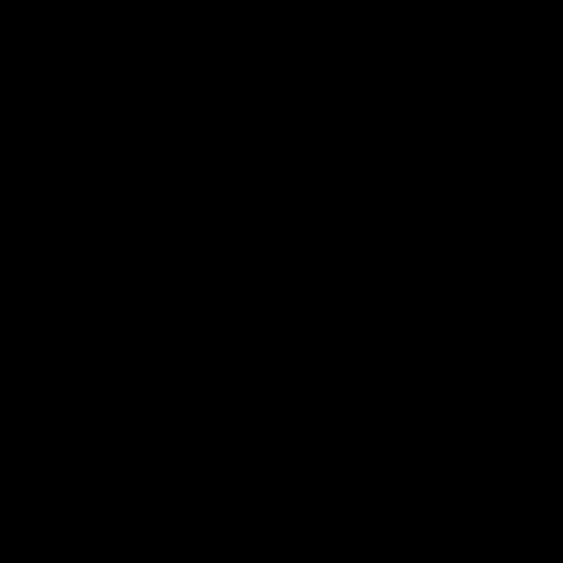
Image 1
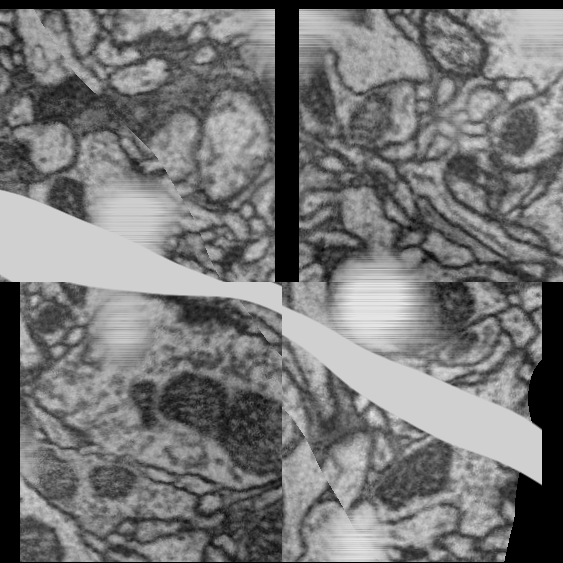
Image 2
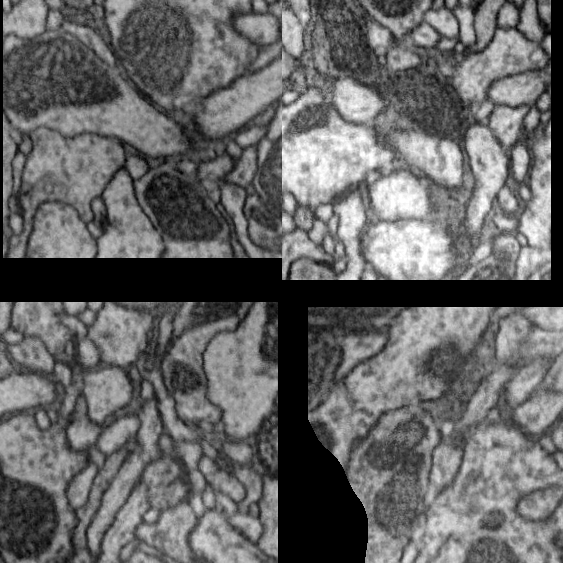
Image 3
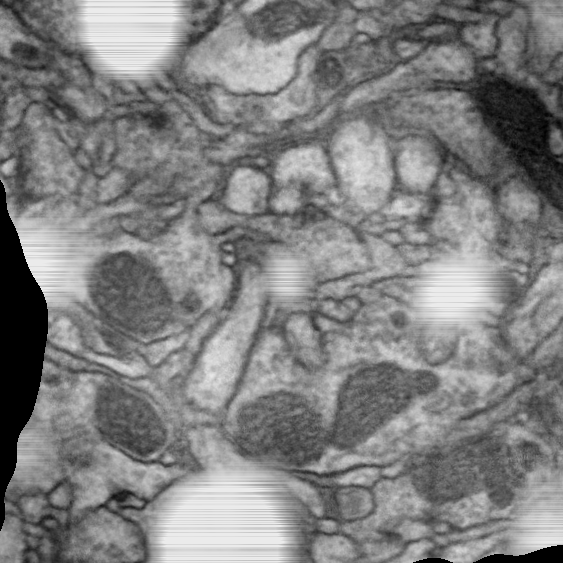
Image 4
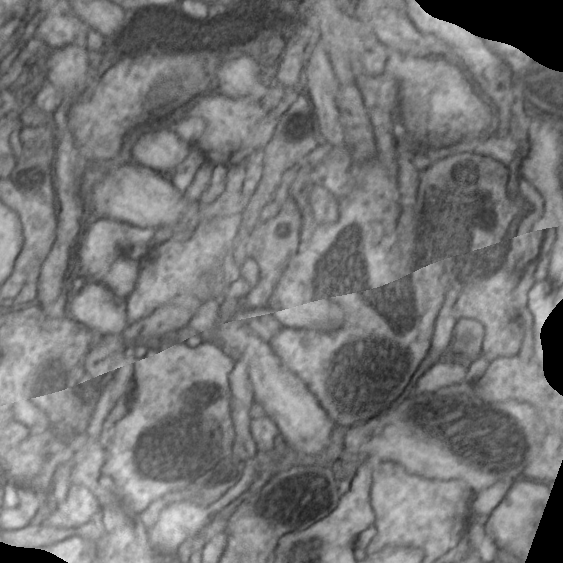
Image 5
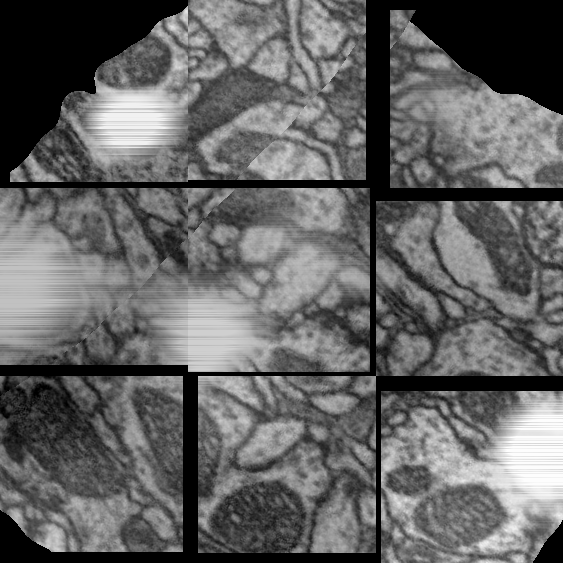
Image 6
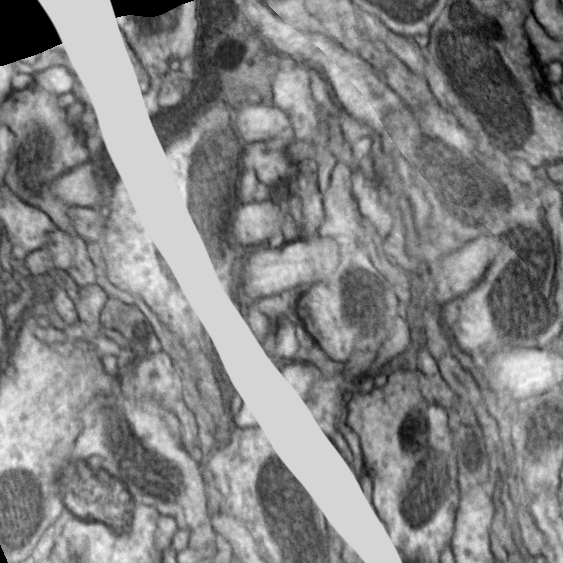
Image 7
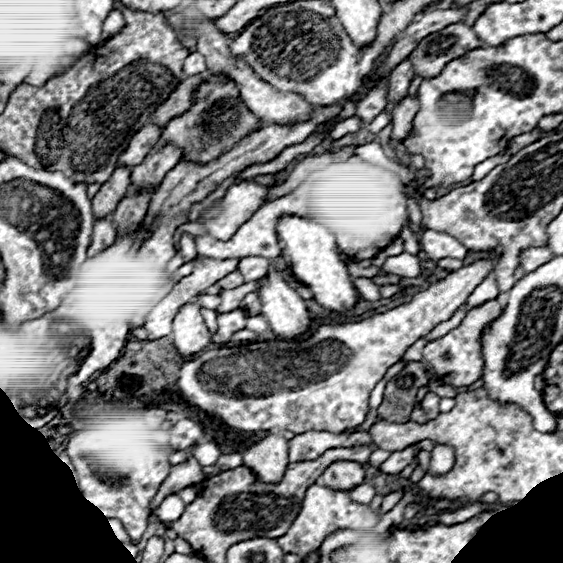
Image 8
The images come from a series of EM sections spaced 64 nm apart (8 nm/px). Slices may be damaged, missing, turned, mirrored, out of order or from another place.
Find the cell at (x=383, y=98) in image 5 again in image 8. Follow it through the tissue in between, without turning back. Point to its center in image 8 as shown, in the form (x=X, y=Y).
(x=105, y=232)

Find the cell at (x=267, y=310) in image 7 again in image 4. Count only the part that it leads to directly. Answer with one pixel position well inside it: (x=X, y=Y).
(x=332, y=196)

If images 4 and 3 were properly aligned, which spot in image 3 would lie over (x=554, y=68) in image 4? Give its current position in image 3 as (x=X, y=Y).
(x=473, y=52)

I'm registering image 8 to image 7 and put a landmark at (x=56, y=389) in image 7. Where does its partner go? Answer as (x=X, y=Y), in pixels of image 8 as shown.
(x=489, y=449)

